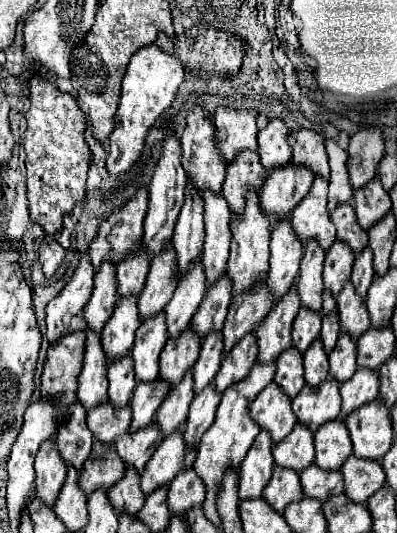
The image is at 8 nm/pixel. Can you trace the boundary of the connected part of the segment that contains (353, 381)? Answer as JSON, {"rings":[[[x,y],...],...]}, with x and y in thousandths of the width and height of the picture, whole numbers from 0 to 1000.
{"rings":[[[899,692],[894,704],[859,722],[859,786],[879,775],[950,749],[950,700],[929,700],[929,692]]]}

